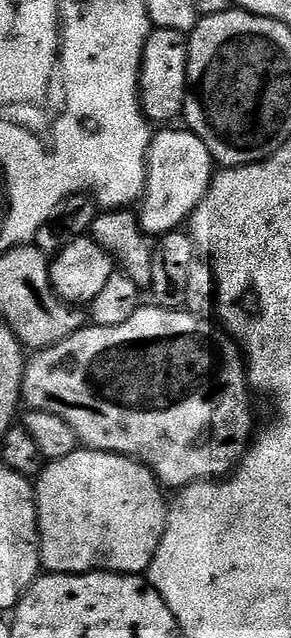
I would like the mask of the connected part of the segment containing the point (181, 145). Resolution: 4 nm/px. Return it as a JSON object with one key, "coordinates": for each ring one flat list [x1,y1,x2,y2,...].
{"coordinates":[[172,129,157,130,148,146,148,182,138,203,138,218,140,228,149,237,181,230,191,220,214,178,214,160,203,141,187,129,168,130]]}

